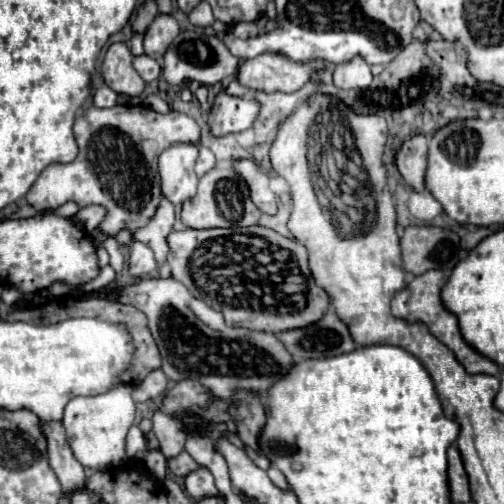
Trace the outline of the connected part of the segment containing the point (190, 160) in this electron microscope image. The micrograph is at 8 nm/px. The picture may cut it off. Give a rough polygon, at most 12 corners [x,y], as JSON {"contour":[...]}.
{"contour":[[172,144],[158,158],[162,194],[194,198],[198,148]]}

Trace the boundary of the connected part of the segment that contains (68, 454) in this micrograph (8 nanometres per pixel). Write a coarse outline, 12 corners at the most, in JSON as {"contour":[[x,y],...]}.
{"contour":[[42,422],[48,458],[64,496],[86,488],[60,422]]}

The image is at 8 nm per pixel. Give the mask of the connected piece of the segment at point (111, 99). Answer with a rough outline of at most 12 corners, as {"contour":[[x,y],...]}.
{"contour":[[100,86],[94,94],[96,108],[112,108],[118,94],[108,86]]}

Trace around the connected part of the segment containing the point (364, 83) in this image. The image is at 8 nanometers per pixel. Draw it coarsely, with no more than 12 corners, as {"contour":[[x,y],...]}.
{"contour":[[362,58],[334,70],[336,88],[368,88],[372,72]]}

